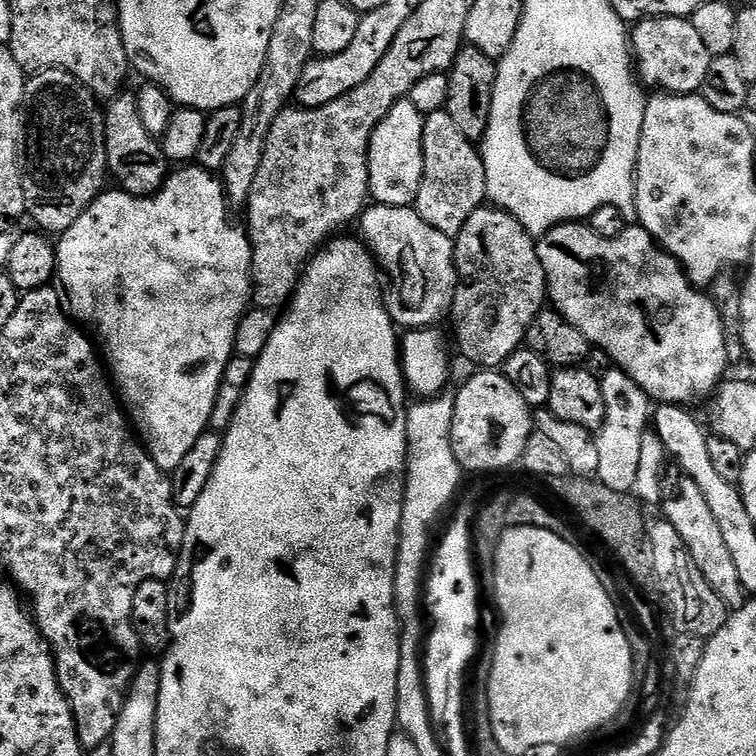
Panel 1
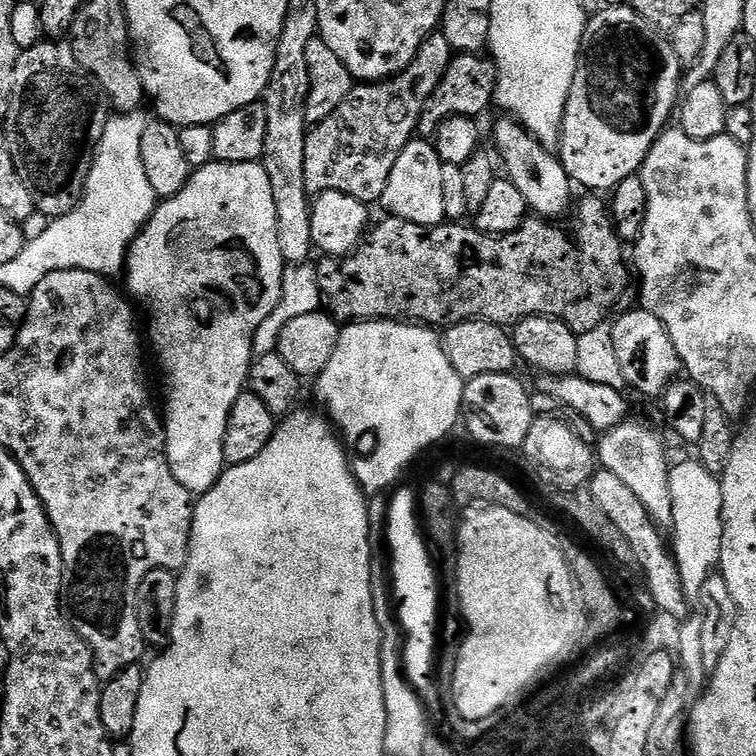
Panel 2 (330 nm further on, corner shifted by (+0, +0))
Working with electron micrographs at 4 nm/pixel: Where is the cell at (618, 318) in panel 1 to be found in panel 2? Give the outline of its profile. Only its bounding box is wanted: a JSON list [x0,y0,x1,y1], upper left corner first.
[496,118,573,218]

